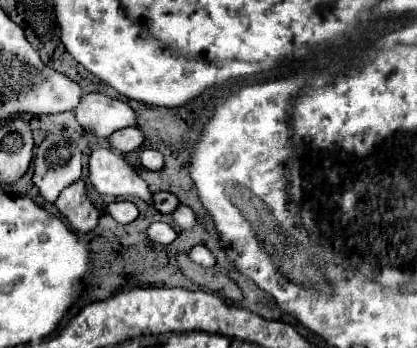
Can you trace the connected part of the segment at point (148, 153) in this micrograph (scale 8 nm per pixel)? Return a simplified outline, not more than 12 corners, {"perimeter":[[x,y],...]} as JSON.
{"perimeter":[[146,148],[140,162],[146,170],[164,168],[164,156],[158,150]]}

